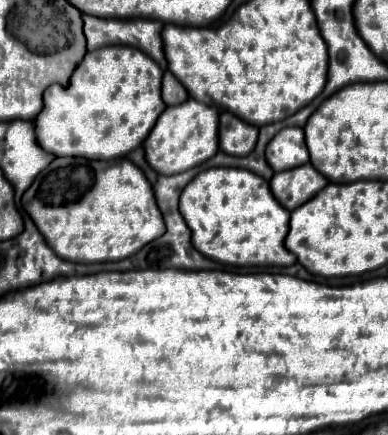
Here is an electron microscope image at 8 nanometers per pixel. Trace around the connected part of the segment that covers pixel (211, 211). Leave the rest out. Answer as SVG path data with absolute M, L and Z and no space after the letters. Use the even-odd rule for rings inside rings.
M207 168L203 172L199 172L183 190L181 194L181 202L179 202L179 210L187 222L187 226L191 228L193 232L193 246L207 258L211 260L217 260L217 262L223 262L223 264L231 264L231 266L291 266L295 264L295 254L291 254L287 248L285 248L285 236L289 232L289 212L283 210L283 206L279 206L279 202L275 202L273 194L271 194L271 188L269 188L269 182L263 180L259 174L255 172L249 172L249 170L243 170L243 168Z

